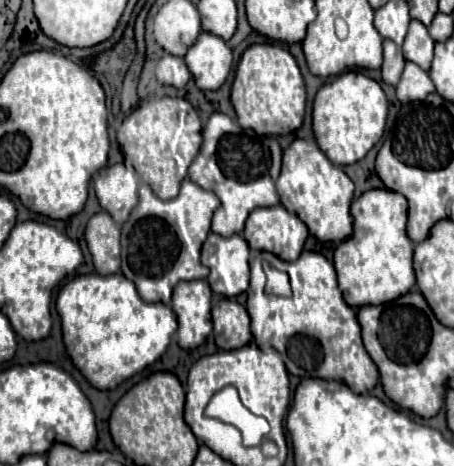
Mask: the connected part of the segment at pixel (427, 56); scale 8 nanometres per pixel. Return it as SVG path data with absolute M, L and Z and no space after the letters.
M411 19L409 31L403 41L403 57L407 61L413 61L421 65L421 69L429 69L433 61L433 39L427 33L427 27L421 25L421 21Z

